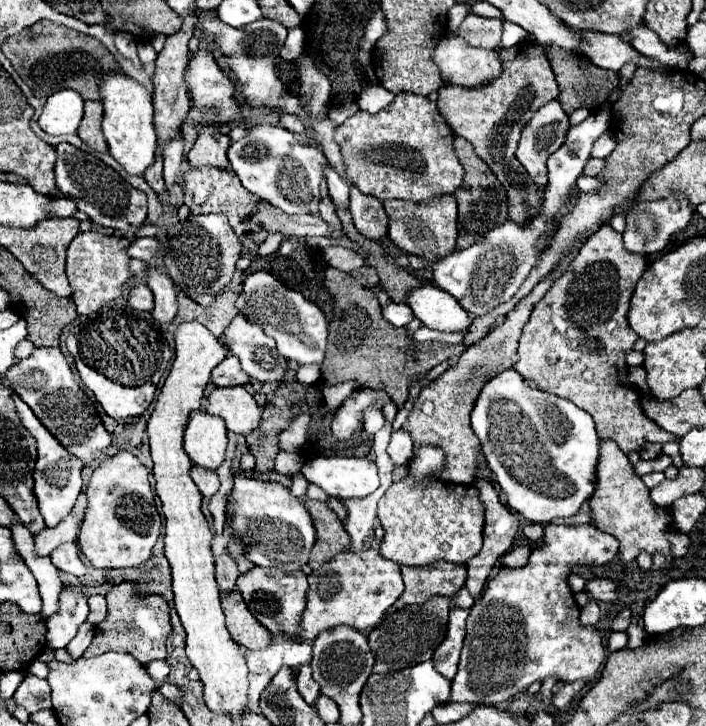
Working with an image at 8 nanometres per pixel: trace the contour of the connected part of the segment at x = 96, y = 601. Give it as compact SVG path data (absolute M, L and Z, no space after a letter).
M94 595L88 599L88 605L90 605L90 615L88 615L88 623L90 625L98 625L100 621L104 621L108 609L106 609L106 599L102 595Z

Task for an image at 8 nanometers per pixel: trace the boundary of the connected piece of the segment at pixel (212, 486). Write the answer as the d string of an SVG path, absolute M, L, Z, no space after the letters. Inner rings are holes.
M196 465L192 467L192 479L194 479L194 483L198 485L198 489L204 497L212 497L220 487L220 481L218 481L216 473L210 473L206 469L198 469Z

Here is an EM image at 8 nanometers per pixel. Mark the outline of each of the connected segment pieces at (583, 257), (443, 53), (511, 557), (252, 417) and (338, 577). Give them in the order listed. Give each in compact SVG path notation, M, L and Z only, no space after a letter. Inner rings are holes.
M604 223L588 241L582 245L566 273L550 287L542 301L534 307L530 321L526 323L520 345L518 345L518 361L514 369L524 377L538 385L538 389L548 391L556 397L570 399L574 405L592 415L596 423L596 431L600 439L612 439L618 447L628 455L630 451L642 449L646 443L668 443L676 437L662 427L658 427L652 419L648 419L640 405L640 391L628 381L626 373L626 353L634 349L638 335L628 325L628 307L634 287L642 273L646 271L646 257L636 255L624 249L622 235L616 233L608 223Z
M444 37L434 49L434 61L440 67L446 85L478 87L500 73L498 53L466 45L462 37Z
M528 545L514 547L510 553L506 553L506 555L500 559L500 563L502 563L502 567L512 567L512 569L524 567L526 561L528 561L528 555L530 555L530 547L528 547Z
M214 387L206 399L206 413L218 415L224 419L226 429L236 435L252 433L260 419L262 411L254 397L244 387Z
M374 549L362 553L340 553L314 573L317 575L308 577L310 589L306 611L302 613L300 621L300 641L314 641L318 633L338 625L350 625L358 631L370 631L378 625L386 609L392 607L404 591L400 567L394 561L380 557L380 553Z

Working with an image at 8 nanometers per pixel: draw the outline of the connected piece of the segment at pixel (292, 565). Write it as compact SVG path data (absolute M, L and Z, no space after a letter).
M238 477L234 481L232 493L228 495L228 505L232 509L234 535L246 541L248 561L258 567L276 567L286 573L300 571L302 565L308 563L308 555L316 543L316 529L308 509L304 507L304 501L294 497L290 489L278 483Z

